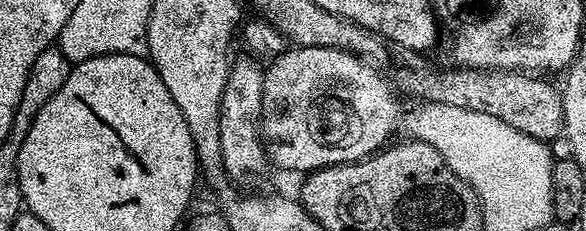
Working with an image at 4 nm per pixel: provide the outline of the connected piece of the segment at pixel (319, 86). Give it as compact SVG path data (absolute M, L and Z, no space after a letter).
M299 47L285 48L279 57L271 62L272 66L267 66L264 75L264 90L262 91L262 140L266 146L266 157L280 169L289 169L292 173L307 175L318 169L329 169L332 165L346 165L354 161L362 161L365 157L371 157L381 147L389 144L392 132L396 125L401 124L402 112L400 113L400 101L396 98L397 90L390 84L389 78L379 73L375 64L369 63L363 57L358 57L354 53L347 53L344 49L331 49L330 47Z

